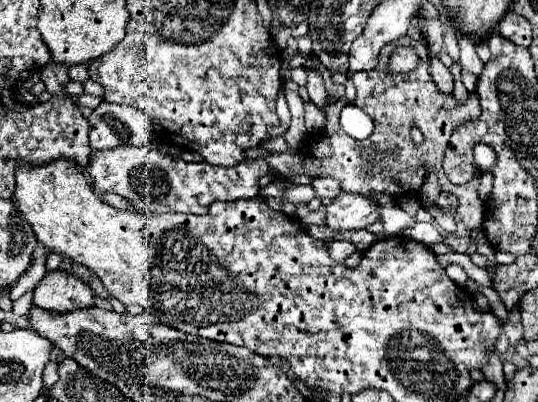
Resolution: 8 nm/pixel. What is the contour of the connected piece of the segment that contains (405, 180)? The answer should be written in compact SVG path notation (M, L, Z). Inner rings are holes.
M402 36L402 40L390 42L382 48L378 56L378 64L370 72L356 72L352 76L354 86L358 90L354 104L364 110L372 122L374 122L374 132L366 140L356 140L348 136L338 118L340 110L344 106L344 88L334 86L326 88L328 94L338 96L338 100L330 102L326 108L326 126L324 130L310 138L306 146L300 148L304 166L312 178L336 178L342 186L342 192L360 192L362 196L372 198L372 190L386 192L392 200L398 200L404 194L416 194L428 172L436 172L440 178L442 190L448 190L458 196L458 216L468 228L480 228L482 226L482 200L478 198L478 184L480 176L474 176L470 182L456 186L452 184L444 170L442 170L442 158L448 148L450 136L457 127L465 124L466 121L478 119L480 116L480 102L474 94L468 96L466 104L458 104L452 94L440 94L436 90L436 84L428 72L430 62L426 56L426 46L422 40L414 40L410 36ZM396 46L412 46L420 58L418 66L410 74L390 74L388 70L388 60L394 52ZM418 126L422 132L424 142L416 146L410 136L410 128Z

